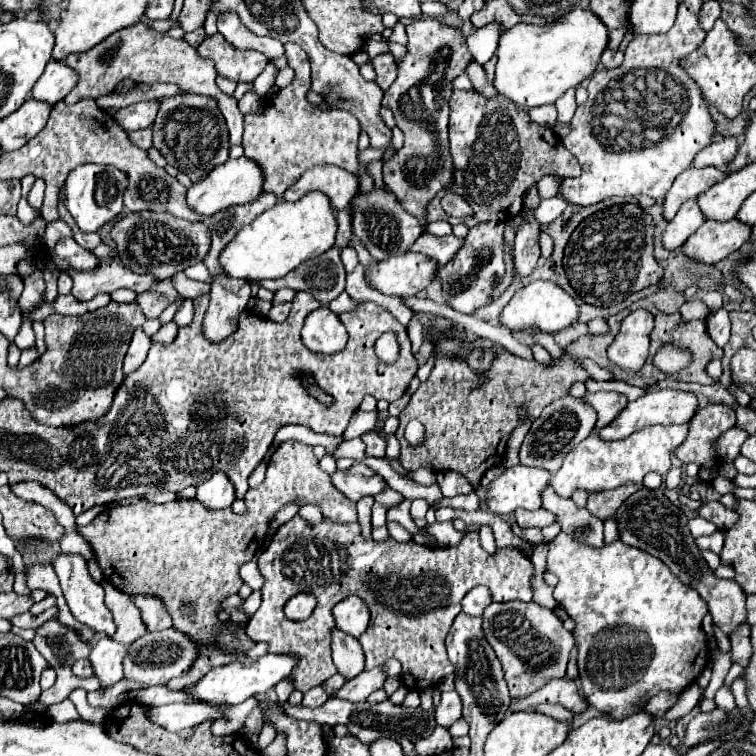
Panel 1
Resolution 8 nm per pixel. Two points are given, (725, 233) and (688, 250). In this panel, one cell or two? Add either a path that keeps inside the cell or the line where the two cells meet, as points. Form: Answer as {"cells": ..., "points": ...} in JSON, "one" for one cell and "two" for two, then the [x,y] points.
{"cells":"one","points":[[707,249]]}

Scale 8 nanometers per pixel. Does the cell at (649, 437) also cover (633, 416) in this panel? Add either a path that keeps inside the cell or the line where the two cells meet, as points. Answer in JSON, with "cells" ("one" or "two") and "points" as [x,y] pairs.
{"cells":"two","points":[[597,430],[601,440],[615,441],[627,438],[627,436],[649,426],[688,424]]}

